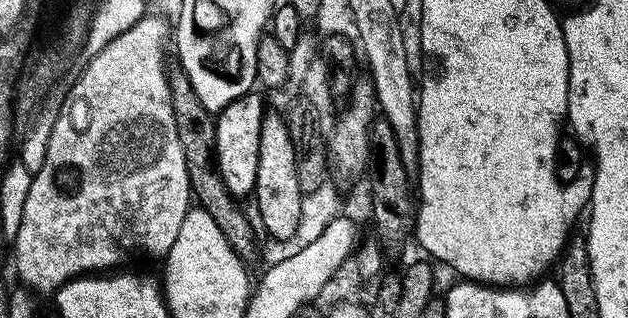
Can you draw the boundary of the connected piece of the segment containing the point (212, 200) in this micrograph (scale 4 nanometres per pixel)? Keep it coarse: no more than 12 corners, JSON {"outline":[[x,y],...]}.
{"outline":[[183,72],[169,74],[189,189],[242,262],[254,219],[224,183],[214,115]]}

